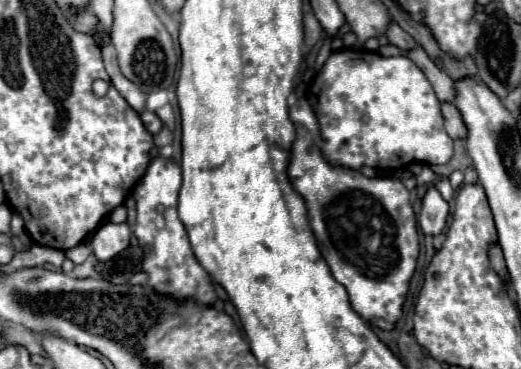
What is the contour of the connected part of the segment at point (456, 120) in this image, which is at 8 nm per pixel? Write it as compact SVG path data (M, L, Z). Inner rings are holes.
M442 105L442 115L444 115L446 133L448 133L452 139L466 139L466 137L468 137L466 123L462 121L462 115L460 115L460 111L456 109L456 105Z

